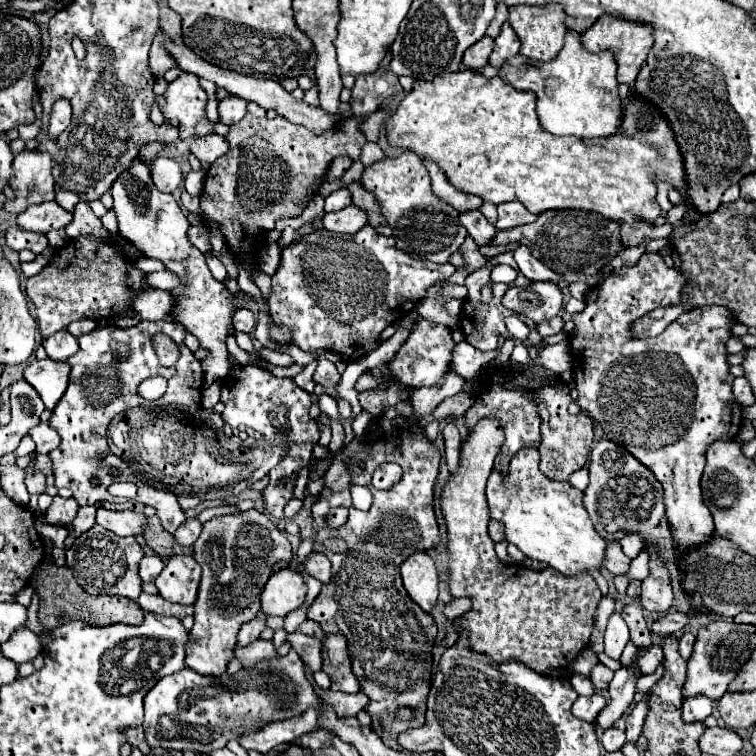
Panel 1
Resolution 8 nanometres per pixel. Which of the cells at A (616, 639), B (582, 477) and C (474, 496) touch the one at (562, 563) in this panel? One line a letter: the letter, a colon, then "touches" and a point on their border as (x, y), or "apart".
A: apart
B: touches (574, 487)
C: touches (485, 493)

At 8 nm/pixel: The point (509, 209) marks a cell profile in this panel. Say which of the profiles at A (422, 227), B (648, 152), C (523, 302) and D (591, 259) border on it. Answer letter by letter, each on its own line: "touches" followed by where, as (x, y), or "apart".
A: apart
B: touches (520, 203)
C: apart
D: touches (518, 225)

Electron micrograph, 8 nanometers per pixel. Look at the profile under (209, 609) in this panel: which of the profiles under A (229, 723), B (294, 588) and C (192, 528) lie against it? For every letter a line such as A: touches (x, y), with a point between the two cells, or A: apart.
A: touches (203, 673)
B: touches (263, 589)
C: touches (198, 536)

